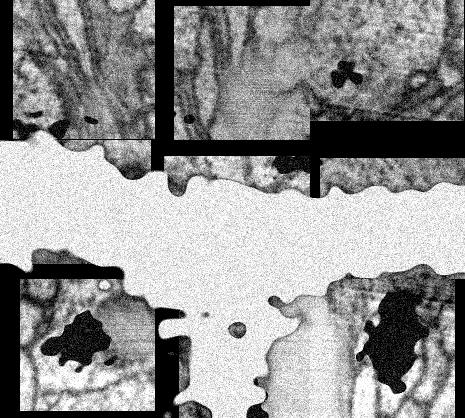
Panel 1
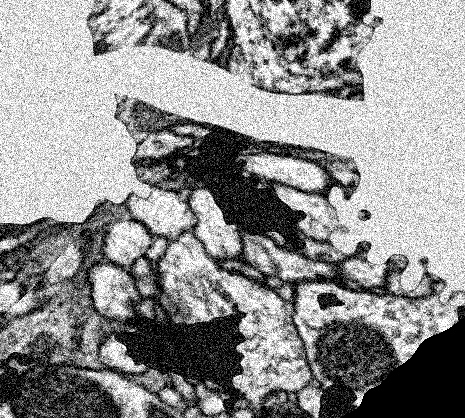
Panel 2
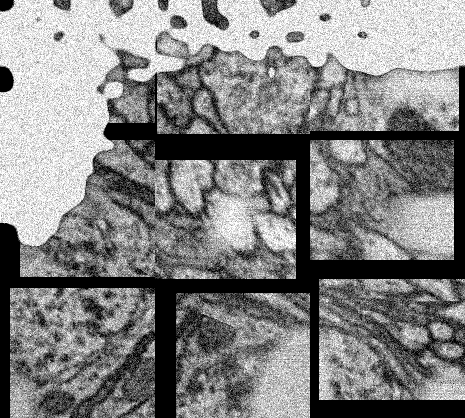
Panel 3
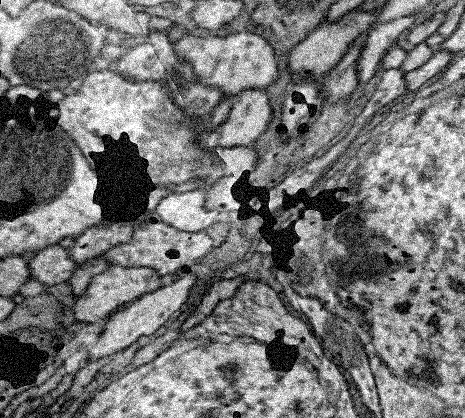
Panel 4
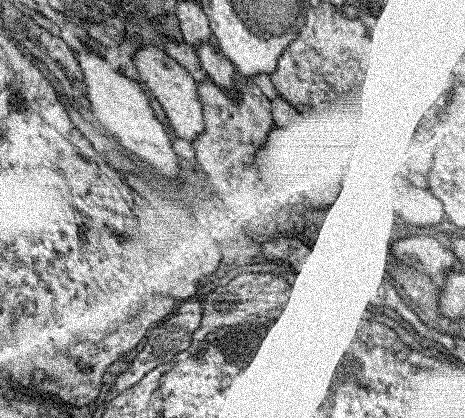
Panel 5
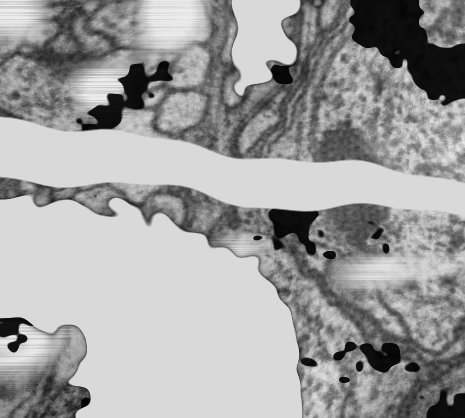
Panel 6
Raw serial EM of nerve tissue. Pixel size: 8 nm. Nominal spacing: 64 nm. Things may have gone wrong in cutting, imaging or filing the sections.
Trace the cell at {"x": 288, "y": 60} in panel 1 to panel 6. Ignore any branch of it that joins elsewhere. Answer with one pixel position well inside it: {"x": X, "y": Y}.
{"x": 134, "y": 127}

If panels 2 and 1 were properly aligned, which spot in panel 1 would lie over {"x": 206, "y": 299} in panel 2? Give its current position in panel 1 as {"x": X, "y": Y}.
{"x": 355, "y": 48}

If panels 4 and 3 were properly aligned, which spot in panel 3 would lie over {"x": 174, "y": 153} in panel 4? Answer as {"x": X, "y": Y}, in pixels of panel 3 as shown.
{"x": 259, "y": 116}

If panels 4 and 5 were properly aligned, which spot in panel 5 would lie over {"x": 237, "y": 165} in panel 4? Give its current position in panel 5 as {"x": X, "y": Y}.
{"x": 325, "y": 202}

